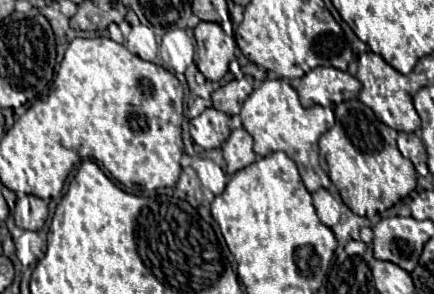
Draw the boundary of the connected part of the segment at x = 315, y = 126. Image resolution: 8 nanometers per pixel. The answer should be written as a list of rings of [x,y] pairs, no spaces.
[[[265,79],[259,89],[255,89],[241,107],[241,121],[247,133],[255,139],[253,151],[261,157],[283,151],[299,167],[305,187],[313,193],[319,187],[329,187],[331,181],[327,173],[319,167],[319,137],[335,124],[335,114],[331,107],[315,105],[305,109],[299,103],[297,91],[289,85],[289,79]]]

